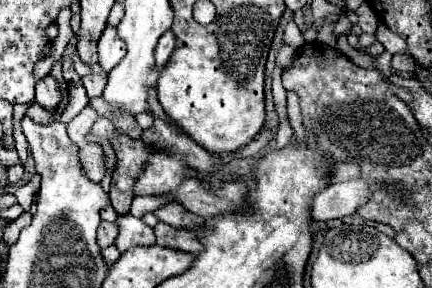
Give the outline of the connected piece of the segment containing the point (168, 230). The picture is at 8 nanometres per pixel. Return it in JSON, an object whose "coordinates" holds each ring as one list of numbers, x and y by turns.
{"coordinates":[[156,224,154,234,156,234,158,246,168,246,168,248,176,248,192,254,198,254,200,250,204,250,204,246,200,246,200,238,188,230,176,230,168,224]]}

